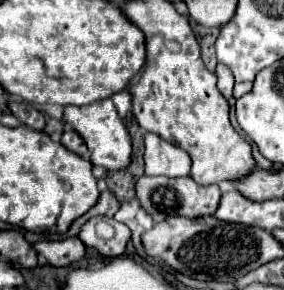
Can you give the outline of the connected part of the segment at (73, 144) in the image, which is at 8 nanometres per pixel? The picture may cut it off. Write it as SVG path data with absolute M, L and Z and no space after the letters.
M66 130L60 142L62 142L62 146L66 146L68 150L72 150L74 154L78 154L78 156L82 156L82 158L88 158L86 144L82 144L82 138L78 138L78 134L74 134L74 130Z

